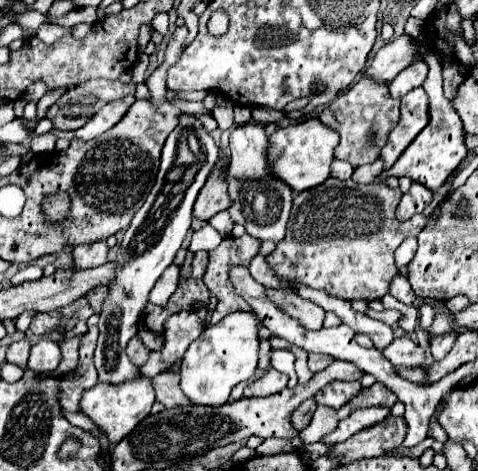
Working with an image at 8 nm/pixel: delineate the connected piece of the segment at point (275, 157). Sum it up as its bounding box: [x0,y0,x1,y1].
[269,118,339,192]

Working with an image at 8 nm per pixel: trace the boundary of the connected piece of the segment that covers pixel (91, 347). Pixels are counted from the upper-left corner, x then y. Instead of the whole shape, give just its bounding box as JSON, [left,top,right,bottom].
[61,314,99,412]

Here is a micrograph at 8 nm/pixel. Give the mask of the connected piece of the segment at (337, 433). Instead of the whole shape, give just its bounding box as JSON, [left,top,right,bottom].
[321,406,391,444]

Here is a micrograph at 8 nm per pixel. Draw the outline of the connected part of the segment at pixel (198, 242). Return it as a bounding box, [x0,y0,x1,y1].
[189,224,223,252]

